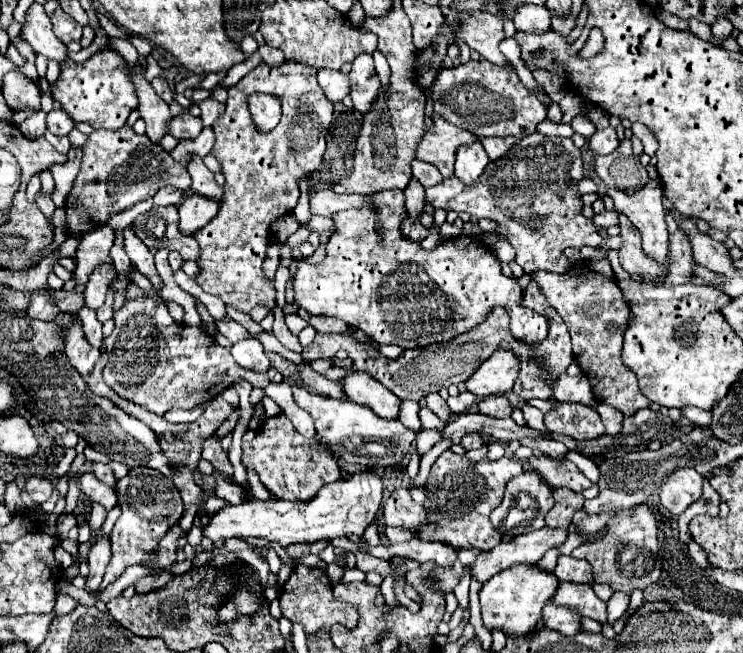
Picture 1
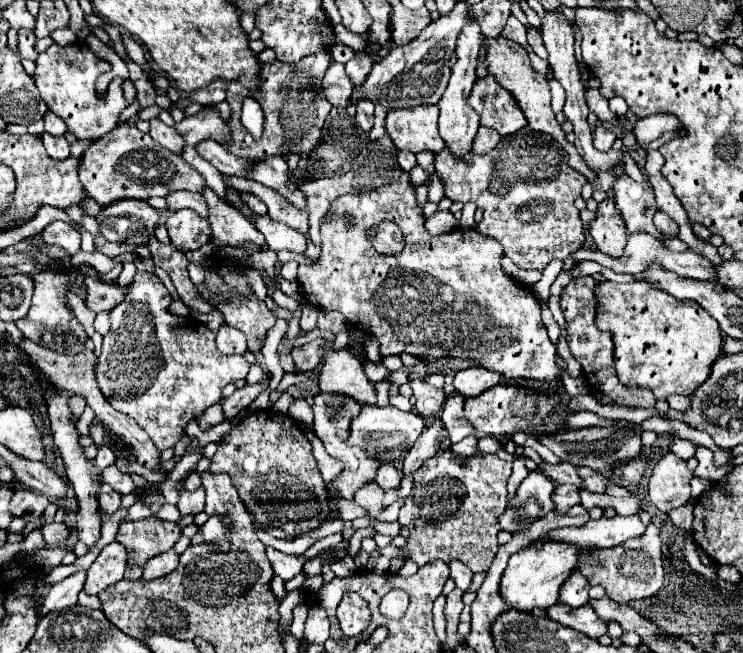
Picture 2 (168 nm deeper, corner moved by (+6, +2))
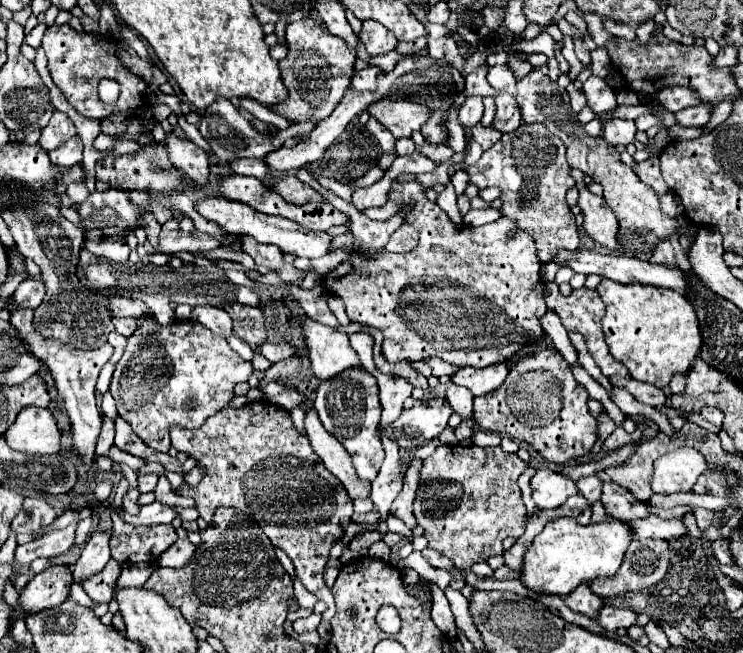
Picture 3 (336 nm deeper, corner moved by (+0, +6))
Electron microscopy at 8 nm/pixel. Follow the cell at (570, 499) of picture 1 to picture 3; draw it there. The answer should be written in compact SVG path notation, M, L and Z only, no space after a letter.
M588 476L588 478L580 478L576 482L578 486L578 494L582 494L588 502L598 502L600 494L602 494L602 480L596 476Z

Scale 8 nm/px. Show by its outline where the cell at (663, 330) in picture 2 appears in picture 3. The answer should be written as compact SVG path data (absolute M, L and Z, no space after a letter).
M602 280L596 290L606 304L606 316L602 318L602 328L610 352L618 362L622 362L630 370L632 378L650 382L656 388L666 388L672 376L676 374L686 376L690 372L690 366L698 358L698 348L702 348L702 330L698 316L694 314L694 306L684 294L666 288L654 288L654 286L618 284L612 280Z

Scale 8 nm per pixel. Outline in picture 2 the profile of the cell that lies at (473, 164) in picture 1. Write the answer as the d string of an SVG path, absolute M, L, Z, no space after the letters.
M472 20L470 24L466 24L460 30L460 36L458 36L458 42L456 42L458 62L452 66L452 76L450 76L448 88L438 102L438 108L440 108L440 136L448 144L448 148L452 150L452 154L456 158L462 158L464 154L468 154L472 150L472 138L474 138L476 130L480 128L480 116L468 104L468 96L470 96L470 90L472 90L474 80L476 80L476 62L478 62L480 42L482 42L480 24Z

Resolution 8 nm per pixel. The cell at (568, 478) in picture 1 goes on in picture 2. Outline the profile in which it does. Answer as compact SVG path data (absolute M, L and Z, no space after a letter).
M578 468L578 474L580 474L580 478L584 480L584 484L586 484L586 488L588 488L590 492L598 492L598 494L606 492L608 478L602 476L600 472L596 472L596 470L592 470L592 468Z

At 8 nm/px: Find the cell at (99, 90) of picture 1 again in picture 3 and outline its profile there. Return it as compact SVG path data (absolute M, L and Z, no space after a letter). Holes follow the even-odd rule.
M68 24L64 26L50 26L42 38L42 48L46 50L48 58L48 70L54 80L54 84L60 88L64 98L74 106L78 114L84 118L92 120L102 120L108 114L114 112L138 112L144 106L144 96L146 96L146 82L134 74L130 74L120 60L116 58L114 52L106 52L106 48L116 48L116 46L96 46L100 40L106 40L104 36L90 36L90 34L78 34L74 28ZM100 78L114 78L120 82L120 98L116 104L104 104L98 98L96 86Z

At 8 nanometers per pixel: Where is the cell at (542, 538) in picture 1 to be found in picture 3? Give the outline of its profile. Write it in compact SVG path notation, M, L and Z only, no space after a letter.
M654 514L646 516L646 518L634 518L626 522L632 530L634 530L634 538L676 538L686 534L686 528L682 524L682 520L674 518L674 520L664 520L658 518Z

